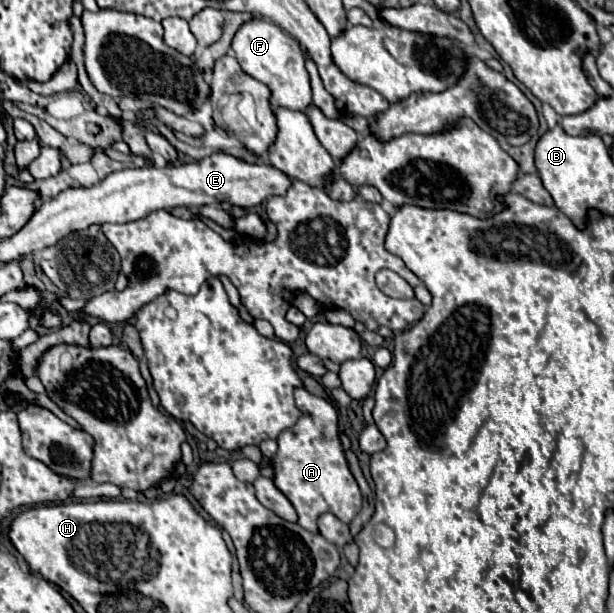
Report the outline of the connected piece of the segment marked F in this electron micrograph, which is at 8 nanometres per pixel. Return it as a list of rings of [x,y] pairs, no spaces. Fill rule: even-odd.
[[[254,16],[252,20],[240,26],[238,34],[232,40],[232,52],[246,74],[260,80],[272,90],[272,96],[270,96],[272,108],[284,106],[290,110],[304,112],[306,106],[312,104],[310,78],[304,68],[304,52],[300,44],[290,34],[286,34],[280,26],[260,16]]]

